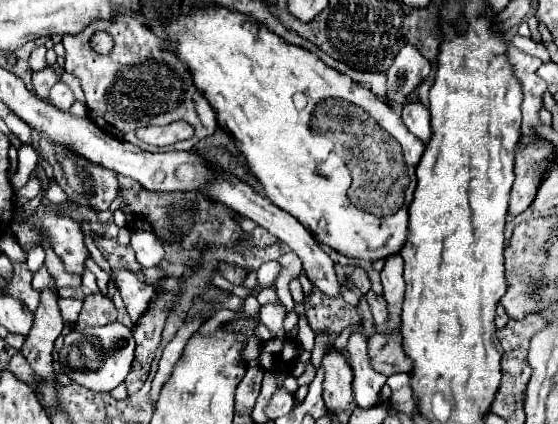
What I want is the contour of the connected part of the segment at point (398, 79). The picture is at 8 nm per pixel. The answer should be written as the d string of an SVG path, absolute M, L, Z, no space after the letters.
M403 46L395 56L393 66L385 72L387 76L387 100L397 106L407 104L407 96L429 76L431 62L415 50L415 46Z

